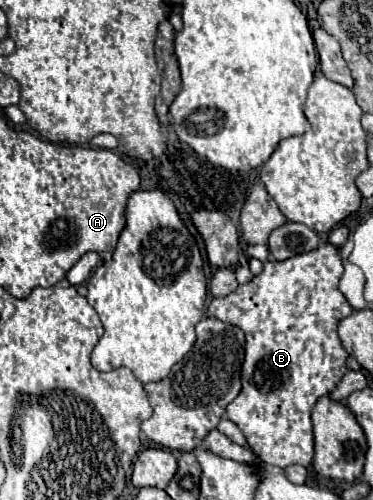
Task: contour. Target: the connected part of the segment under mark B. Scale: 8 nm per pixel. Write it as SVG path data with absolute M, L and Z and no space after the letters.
M324 243L308 253L300 253L286 261L268 261L264 271L250 283L238 285L238 289L222 299L212 299L208 313L224 323L240 327L246 335L245 358L242 365L242 393L228 405L226 417L234 421L254 455L268 465L308 467L314 459L314 435L310 413L322 395L332 393L346 373L348 353L336 333L338 321L352 313L350 303L338 289L338 281L344 273L340 253L334 245Z

